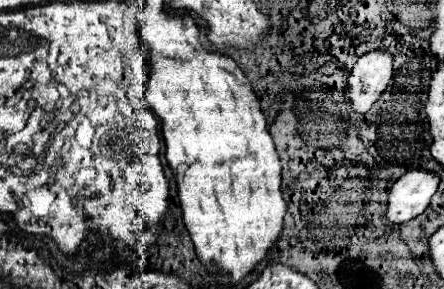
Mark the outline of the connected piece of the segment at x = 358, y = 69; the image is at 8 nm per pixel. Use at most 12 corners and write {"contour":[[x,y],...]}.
{"contour":[[376,48],[360,56],[346,100],[368,112],[390,84],[394,54]]}

